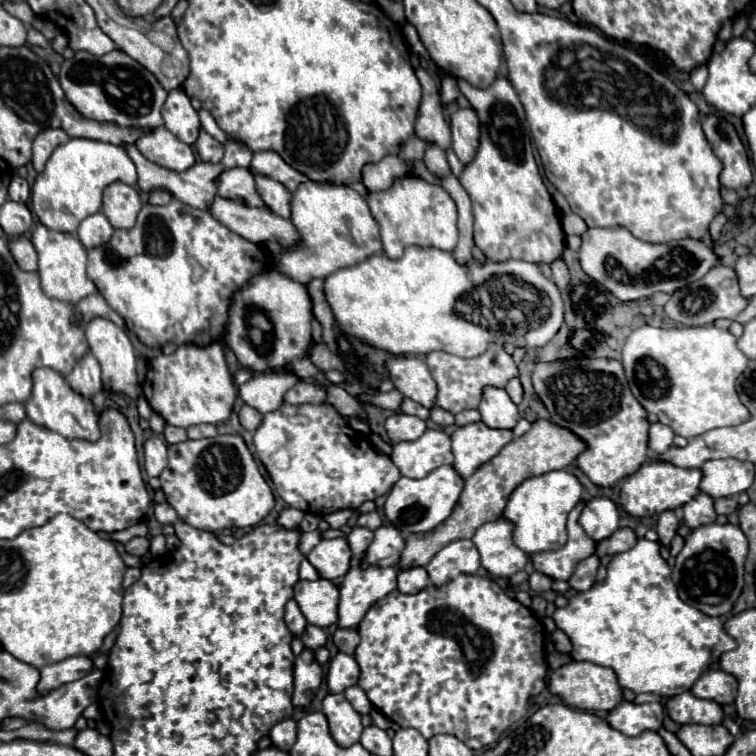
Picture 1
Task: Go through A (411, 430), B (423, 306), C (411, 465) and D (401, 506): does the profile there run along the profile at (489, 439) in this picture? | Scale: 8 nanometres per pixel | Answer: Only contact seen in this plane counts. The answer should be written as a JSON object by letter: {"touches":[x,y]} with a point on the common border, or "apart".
{"A":"apart","B":"apart","C":{"touches":[451,448]},"D":{"touches":[458,472]}}

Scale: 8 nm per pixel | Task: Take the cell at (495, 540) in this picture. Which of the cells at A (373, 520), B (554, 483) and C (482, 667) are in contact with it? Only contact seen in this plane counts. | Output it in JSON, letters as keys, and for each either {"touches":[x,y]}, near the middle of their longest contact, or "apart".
{"A":"apart","B":{"touches":[512,536]},"C":{"touches":[493,577]}}

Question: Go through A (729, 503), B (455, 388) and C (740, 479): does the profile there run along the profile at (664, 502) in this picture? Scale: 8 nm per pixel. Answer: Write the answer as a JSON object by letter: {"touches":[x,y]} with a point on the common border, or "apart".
{"A":"apart","B":"apart","C":{"touches":[700,480]}}

